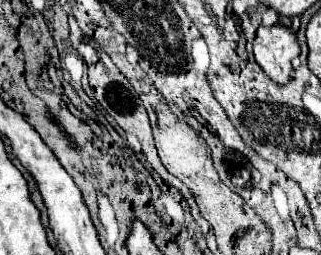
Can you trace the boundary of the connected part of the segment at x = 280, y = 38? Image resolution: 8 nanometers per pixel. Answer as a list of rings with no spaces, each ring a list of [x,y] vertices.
[[[275,23],[273,27],[259,27],[255,41],[253,41],[253,53],[259,67],[279,85],[285,85],[289,81],[291,73],[291,61],[301,53],[297,35],[281,25]]]

